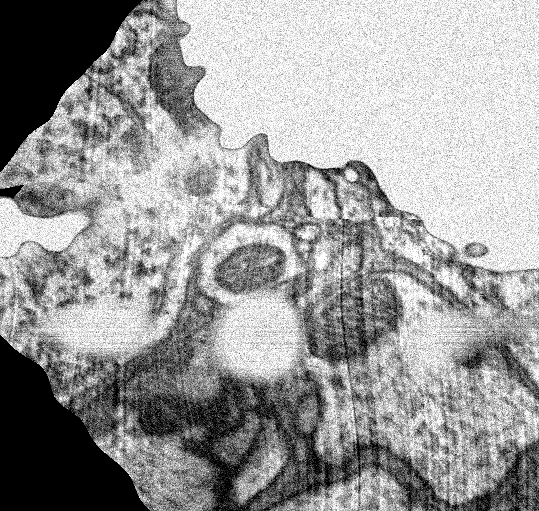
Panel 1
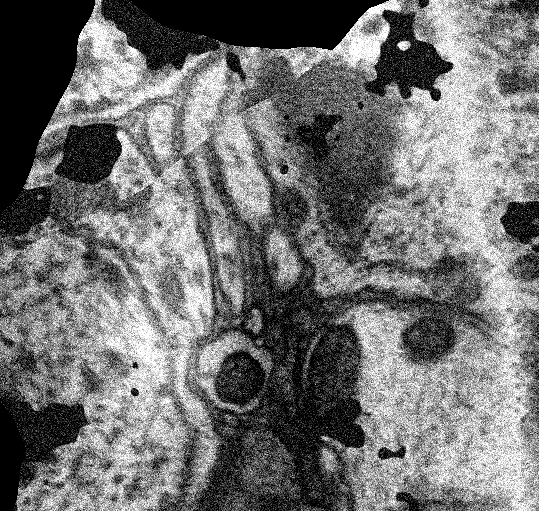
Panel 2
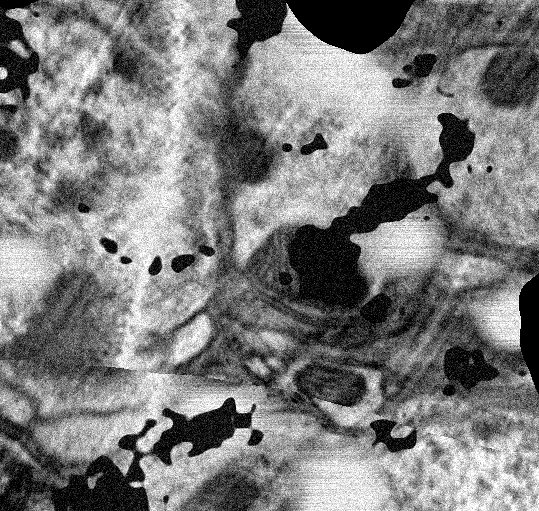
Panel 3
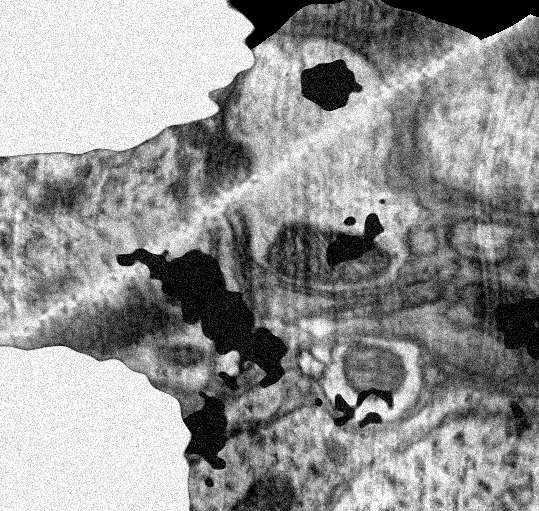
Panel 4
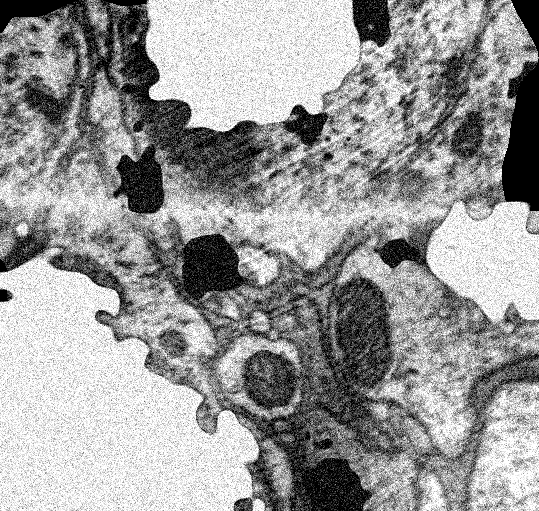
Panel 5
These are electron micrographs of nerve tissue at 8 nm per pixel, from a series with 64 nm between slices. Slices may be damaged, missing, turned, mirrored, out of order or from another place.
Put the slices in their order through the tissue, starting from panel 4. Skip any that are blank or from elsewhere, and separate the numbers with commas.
4, 3, 1, 5, 2

